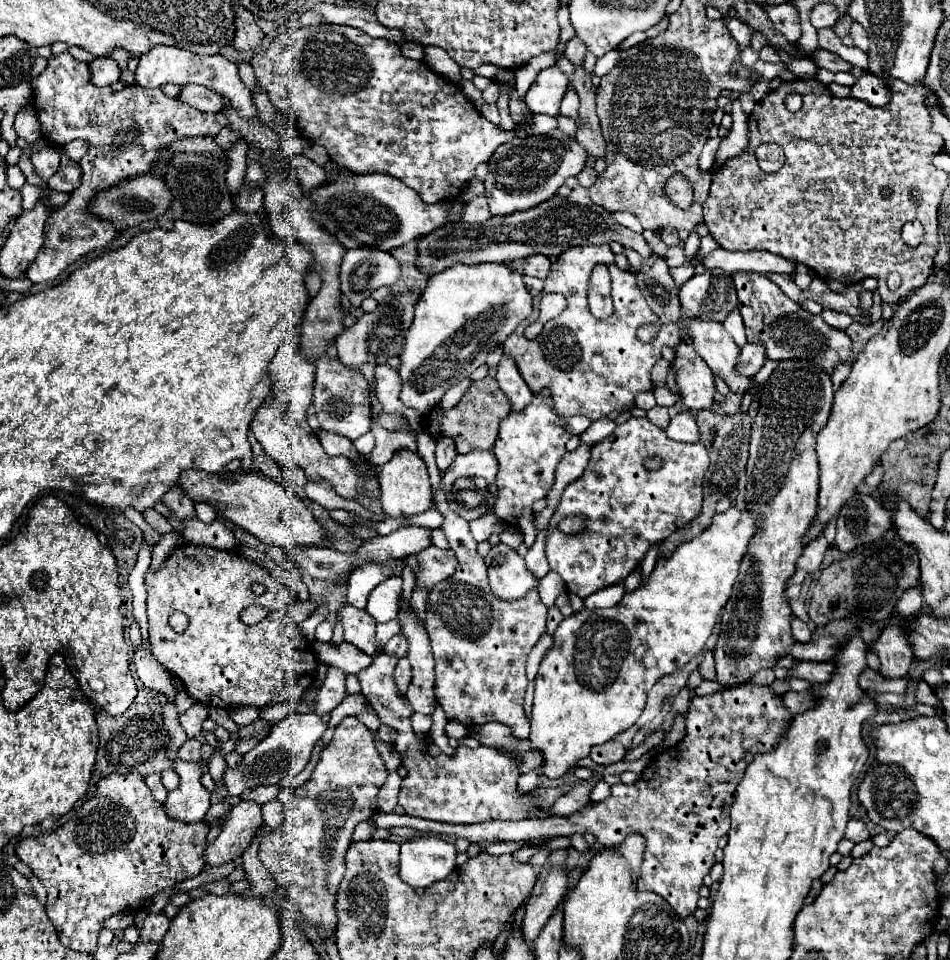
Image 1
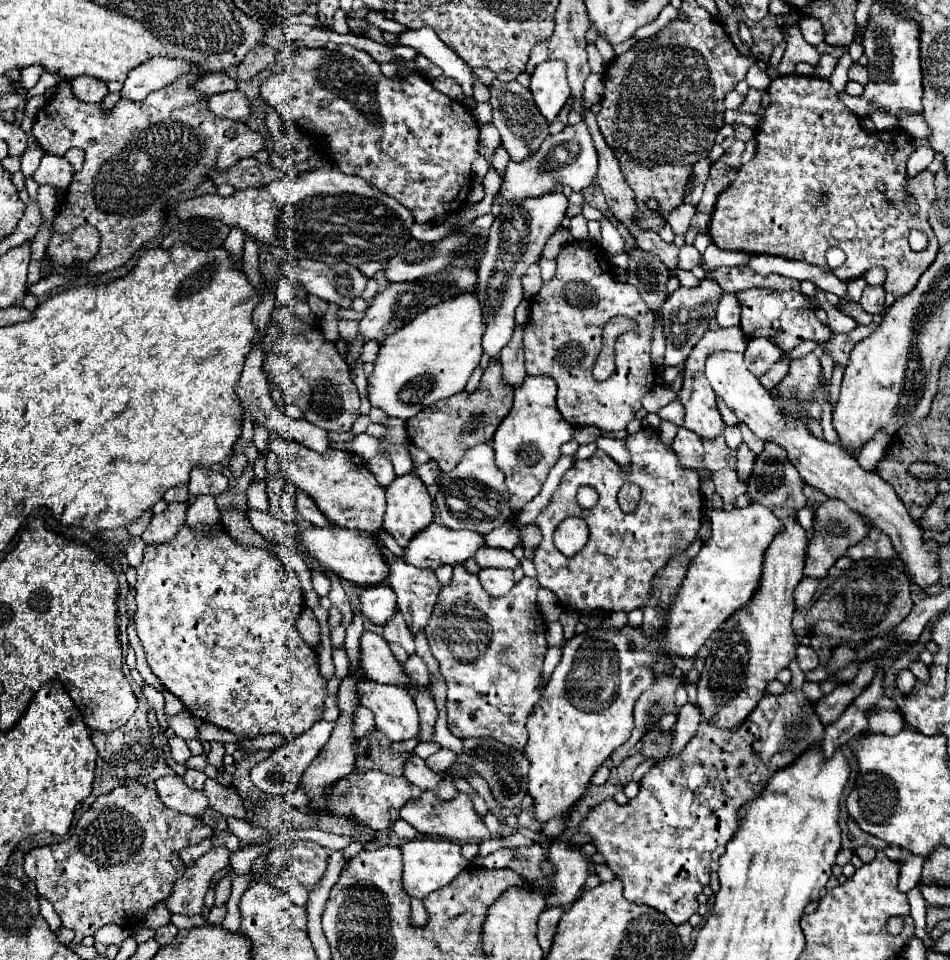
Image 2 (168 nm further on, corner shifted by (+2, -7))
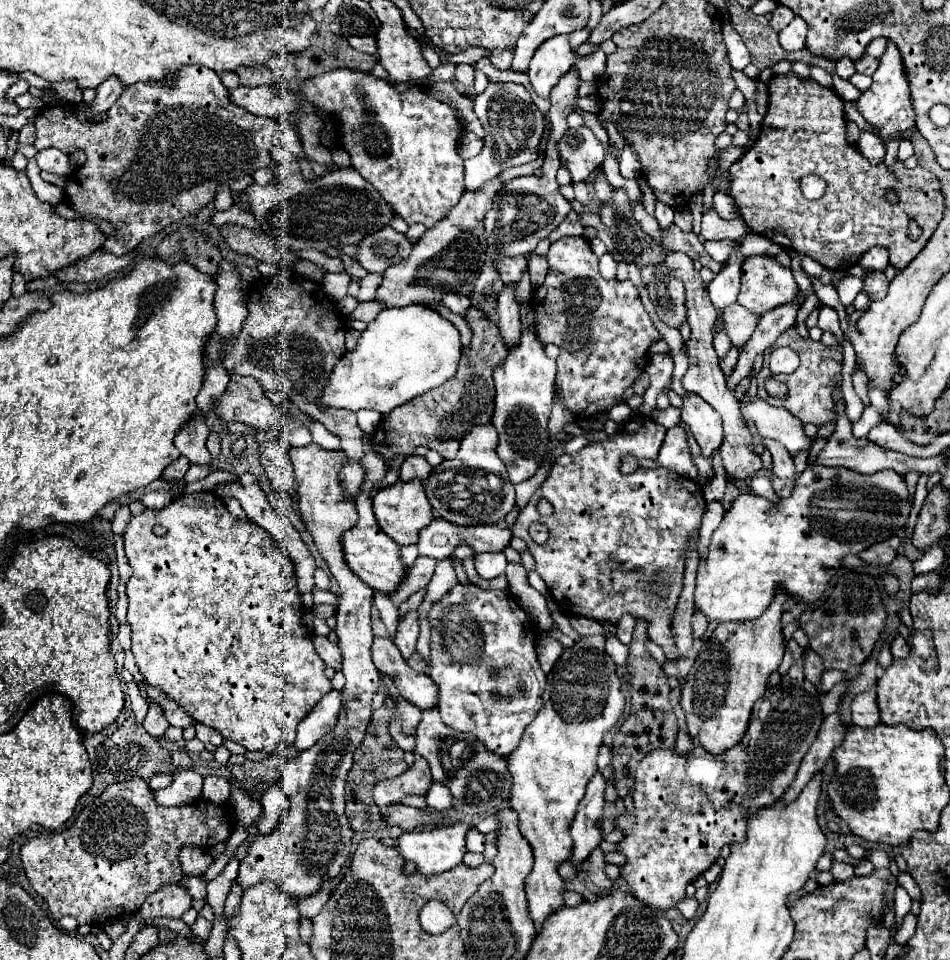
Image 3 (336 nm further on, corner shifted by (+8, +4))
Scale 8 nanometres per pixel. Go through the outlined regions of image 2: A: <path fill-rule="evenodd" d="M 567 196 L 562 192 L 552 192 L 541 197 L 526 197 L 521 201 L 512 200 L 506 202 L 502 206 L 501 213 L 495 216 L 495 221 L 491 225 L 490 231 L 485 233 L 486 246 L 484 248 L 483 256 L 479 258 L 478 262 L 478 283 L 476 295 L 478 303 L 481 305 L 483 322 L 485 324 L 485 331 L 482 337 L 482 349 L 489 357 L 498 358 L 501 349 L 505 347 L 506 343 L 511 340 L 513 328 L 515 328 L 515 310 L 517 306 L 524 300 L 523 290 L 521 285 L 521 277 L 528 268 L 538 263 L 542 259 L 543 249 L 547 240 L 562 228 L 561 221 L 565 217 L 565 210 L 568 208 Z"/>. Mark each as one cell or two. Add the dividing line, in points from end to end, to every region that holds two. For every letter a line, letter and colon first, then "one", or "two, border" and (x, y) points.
A: one

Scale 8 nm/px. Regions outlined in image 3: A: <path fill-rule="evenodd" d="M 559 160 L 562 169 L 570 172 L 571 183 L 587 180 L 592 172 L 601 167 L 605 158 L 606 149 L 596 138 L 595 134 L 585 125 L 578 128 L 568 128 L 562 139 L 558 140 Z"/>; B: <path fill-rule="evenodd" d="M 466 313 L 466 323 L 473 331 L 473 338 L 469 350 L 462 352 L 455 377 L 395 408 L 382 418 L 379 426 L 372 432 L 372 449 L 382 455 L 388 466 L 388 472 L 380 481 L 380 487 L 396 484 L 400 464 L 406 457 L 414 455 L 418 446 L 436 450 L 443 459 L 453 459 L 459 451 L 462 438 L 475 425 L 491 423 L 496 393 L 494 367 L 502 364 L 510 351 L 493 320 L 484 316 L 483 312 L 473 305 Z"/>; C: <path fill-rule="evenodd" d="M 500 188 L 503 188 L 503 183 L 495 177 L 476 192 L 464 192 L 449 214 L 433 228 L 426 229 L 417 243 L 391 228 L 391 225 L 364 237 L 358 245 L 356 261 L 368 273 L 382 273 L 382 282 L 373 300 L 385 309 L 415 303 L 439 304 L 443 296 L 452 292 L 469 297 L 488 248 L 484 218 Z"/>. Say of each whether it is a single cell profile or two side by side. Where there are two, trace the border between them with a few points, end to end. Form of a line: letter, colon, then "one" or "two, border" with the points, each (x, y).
A: one
B: one
C: two, border (415, 243), (405, 259), (394, 263), (381, 272)

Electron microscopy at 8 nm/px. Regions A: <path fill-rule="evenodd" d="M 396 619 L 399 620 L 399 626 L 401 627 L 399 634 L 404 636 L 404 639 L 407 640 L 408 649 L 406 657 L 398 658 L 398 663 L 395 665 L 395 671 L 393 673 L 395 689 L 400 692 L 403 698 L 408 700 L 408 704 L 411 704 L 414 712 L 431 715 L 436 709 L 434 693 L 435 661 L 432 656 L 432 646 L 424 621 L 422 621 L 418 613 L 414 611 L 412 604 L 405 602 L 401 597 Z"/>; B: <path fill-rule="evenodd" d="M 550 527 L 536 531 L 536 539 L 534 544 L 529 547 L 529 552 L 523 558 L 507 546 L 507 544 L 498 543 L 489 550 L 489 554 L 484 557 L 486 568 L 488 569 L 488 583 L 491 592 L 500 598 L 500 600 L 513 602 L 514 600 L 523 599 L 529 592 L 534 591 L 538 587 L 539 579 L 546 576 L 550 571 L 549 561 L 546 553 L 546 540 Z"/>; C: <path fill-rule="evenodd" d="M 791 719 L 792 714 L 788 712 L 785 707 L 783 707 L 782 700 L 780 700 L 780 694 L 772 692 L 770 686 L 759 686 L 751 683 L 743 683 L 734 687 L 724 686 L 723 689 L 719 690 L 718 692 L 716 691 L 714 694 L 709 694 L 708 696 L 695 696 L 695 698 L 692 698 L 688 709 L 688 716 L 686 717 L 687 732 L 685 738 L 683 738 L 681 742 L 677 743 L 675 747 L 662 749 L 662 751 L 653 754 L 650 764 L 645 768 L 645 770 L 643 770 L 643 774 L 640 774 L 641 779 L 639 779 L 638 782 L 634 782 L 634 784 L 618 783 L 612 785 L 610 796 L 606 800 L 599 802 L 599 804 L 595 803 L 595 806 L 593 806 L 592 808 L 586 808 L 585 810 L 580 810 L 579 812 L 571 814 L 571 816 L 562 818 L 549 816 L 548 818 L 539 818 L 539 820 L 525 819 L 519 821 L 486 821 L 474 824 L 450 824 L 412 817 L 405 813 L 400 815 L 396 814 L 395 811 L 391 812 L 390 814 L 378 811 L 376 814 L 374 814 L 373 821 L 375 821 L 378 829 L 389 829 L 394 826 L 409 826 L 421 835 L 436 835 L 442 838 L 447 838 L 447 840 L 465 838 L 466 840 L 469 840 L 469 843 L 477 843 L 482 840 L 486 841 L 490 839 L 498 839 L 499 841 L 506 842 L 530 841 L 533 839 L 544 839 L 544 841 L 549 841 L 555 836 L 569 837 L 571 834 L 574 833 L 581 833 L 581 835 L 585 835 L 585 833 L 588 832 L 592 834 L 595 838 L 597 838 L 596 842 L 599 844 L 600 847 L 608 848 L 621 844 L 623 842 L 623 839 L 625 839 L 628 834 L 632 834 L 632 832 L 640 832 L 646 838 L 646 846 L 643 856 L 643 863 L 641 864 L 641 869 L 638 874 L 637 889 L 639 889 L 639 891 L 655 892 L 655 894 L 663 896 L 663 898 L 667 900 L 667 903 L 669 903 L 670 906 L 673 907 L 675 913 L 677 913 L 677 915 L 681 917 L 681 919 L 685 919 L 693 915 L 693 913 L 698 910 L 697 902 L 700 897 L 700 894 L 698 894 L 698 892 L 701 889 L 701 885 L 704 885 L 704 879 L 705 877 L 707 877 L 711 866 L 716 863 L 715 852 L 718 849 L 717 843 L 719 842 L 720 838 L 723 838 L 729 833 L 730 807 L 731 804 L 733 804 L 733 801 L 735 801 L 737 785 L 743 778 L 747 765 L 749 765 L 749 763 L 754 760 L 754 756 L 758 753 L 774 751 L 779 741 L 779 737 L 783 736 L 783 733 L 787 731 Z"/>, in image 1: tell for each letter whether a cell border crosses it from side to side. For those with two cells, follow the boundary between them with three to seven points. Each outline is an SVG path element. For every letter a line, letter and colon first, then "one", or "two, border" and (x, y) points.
A: two, border (406, 656), (411, 670), (410, 681), (405, 692), (406, 697)
B: two, border (523, 558), (526, 560), (527, 567), (538, 579)
C: one

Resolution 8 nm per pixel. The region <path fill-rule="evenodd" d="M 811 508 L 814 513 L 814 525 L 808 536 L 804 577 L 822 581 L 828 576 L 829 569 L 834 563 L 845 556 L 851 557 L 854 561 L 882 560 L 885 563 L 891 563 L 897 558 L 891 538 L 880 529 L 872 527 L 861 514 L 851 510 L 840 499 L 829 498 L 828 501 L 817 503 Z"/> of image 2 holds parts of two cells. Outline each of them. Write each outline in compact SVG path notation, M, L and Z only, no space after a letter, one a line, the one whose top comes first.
M829 498L828 501L817 503L811 508L814 513L814 525L808 536L803 576L822 581L828 576L829 569L834 563L847 556L850 547L868 537L872 524L840 499Z
M872 527L865 540L850 547L847 556L854 561L882 560L885 563L891 563L892 560L897 558L891 538L876 527Z

